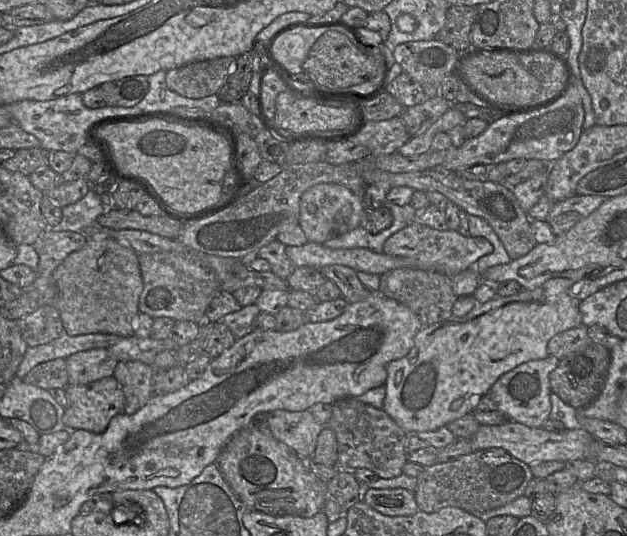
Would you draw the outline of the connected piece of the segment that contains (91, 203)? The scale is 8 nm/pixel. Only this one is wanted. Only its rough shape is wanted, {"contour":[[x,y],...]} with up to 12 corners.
{"contour":[[89,190],[52,229],[83,233],[107,210]]}

